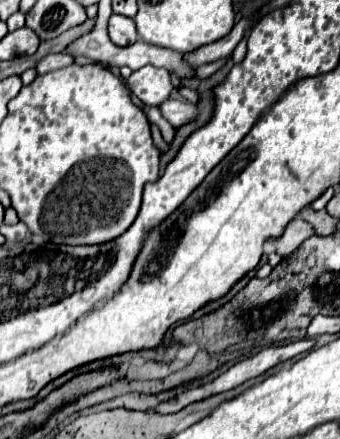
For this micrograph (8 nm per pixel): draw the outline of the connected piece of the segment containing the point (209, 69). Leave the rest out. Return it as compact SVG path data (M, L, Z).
M217 60L217 62L209 62L209 64L203 64L203 66L199 66L199 68L197 68L197 76L201 76L201 78L207 78L207 76L215 74L217 70L221 70L221 68L225 66L225 62L227 62L227 60Z

